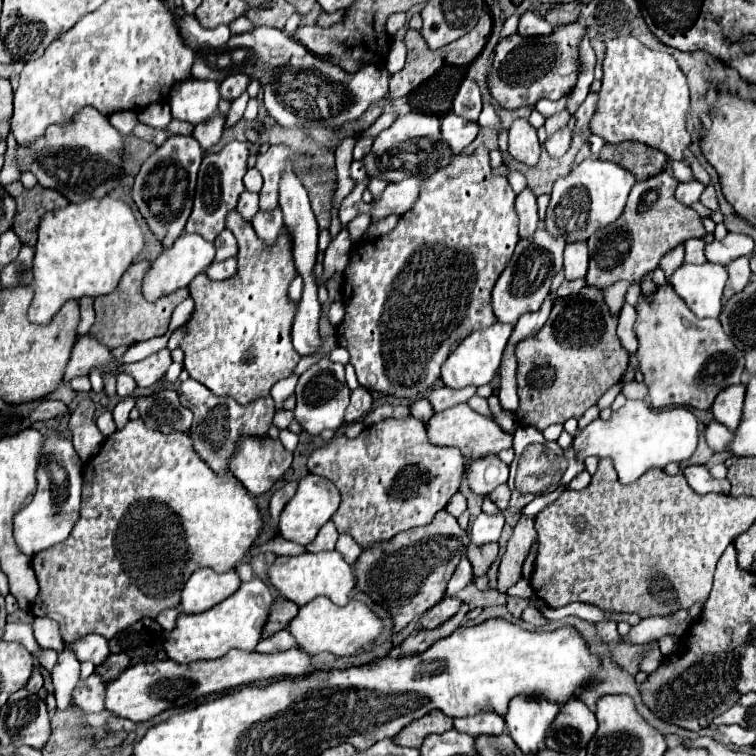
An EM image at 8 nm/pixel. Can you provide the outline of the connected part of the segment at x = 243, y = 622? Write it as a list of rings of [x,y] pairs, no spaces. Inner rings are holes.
[[[254,575],[252,581],[242,583],[240,589],[228,599],[224,599],[220,605],[198,615],[182,613],[182,617],[178,617],[176,629],[164,633],[164,649],[168,657],[176,663],[218,659],[234,647],[244,651],[254,651],[254,647],[262,639],[262,629],[268,621],[272,603],[274,603],[272,591],[264,581],[260,581],[260,577]]]

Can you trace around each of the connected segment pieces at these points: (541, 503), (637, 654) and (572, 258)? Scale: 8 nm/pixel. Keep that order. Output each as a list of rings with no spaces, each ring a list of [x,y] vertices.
[[[560,485],[555,491],[547,495],[544,494],[541,496],[536,496],[534,500],[522,509],[521,513],[535,517],[540,511],[542,511],[542,509],[560,497],[565,490],[565,485]]]
[[[650,641],[650,643],[642,643],[642,645],[632,645],[632,643],[618,643],[612,651],[614,661],[624,667],[628,673],[636,675],[640,671],[640,659],[644,657],[646,651],[650,651],[652,647],[656,647],[658,641]]]
[[[568,243],[564,249],[564,277],[574,281],[586,277],[588,271],[588,247],[586,243]]]

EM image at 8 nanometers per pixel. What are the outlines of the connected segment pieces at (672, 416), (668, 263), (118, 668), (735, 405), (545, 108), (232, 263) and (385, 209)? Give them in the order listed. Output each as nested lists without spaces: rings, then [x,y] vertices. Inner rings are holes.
[[[626,401],[626,405],[610,415],[608,421],[596,419],[586,429],[574,437],[574,453],[578,461],[584,461],[588,455],[610,457],[614,461],[618,479],[622,483],[636,481],[648,469],[664,469],[668,463],[688,461],[698,447],[698,419],[686,407],[654,409],[646,401]]]
[[[680,245],[678,249],[672,249],[670,253],[666,253],[666,257],[662,259],[660,269],[666,273],[666,281],[668,281],[668,283],[670,283],[672,273],[674,273],[682,263],[684,263],[684,247],[682,247],[682,245]]]
[[[110,655],[110,659],[104,665],[96,667],[96,673],[104,679],[104,681],[112,681],[116,677],[120,677],[120,673],[130,665],[130,659],[126,655]]]
[[[736,385],[730,389],[724,389],[714,405],[712,405],[712,413],[714,419],[718,423],[722,423],[726,429],[730,429],[732,433],[738,429],[740,421],[742,421],[742,405],[744,405],[744,385]]]
[[[566,93],[566,95],[564,95],[564,97],[560,97],[558,101],[542,99],[542,101],[538,101],[538,103],[536,103],[536,111],[540,111],[544,117],[550,117],[550,115],[554,115],[556,111],[562,111],[562,109],[566,109],[566,103],[568,103],[568,99],[570,99],[570,93]]]
[[[226,259],[222,263],[212,263],[208,269],[206,269],[206,275],[214,281],[224,281],[224,279],[230,279],[238,273],[238,261],[236,259]]]
[[[408,177],[406,181],[400,181],[400,183],[394,183],[394,185],[388,185],[386,191],[382,193],[380,199],[374,201],[374,209],[372,209],[372,221],[382,221],[386,215],[390,213],[396,213],[400,215],[410,211],[412,205],[416,203],[418,195],[420,195],[420,189],[422,189],[422,179],[416,179],[416,177]]]

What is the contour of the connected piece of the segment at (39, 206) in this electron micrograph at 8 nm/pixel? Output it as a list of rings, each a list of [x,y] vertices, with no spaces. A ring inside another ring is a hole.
[[[14,181],[14,183],[6,185],[6,191],[16,199],[16,205],[18,205],[12,229],[20,237],[20,241],[30,247],[36,245],[40,219],[46,213],[64,209],[68,205],[66,197],[62,197],[58,191],[46,189],[42,185],[24,189],[24,185],[20,181]]]

